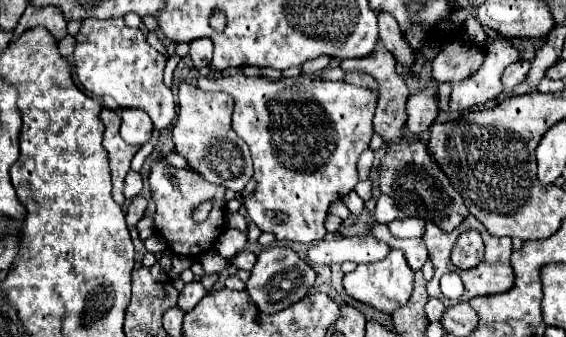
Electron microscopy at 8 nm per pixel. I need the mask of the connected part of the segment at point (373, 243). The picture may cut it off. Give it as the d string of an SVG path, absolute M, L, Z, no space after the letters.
M372 235L364 237L326 237L316 245L308 247L308 257L312 263L330 265L330 263L374 263L382 261L390 253L390 247Z

